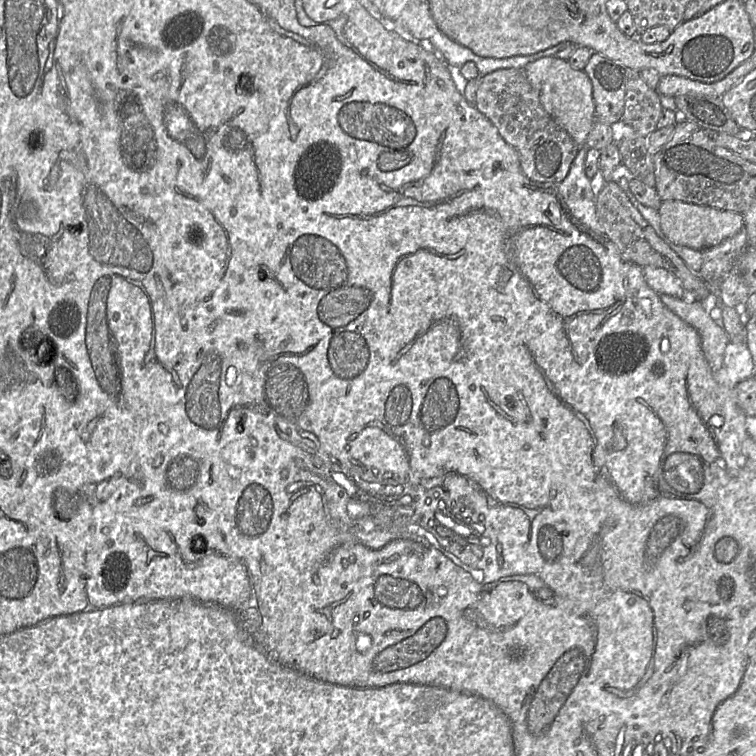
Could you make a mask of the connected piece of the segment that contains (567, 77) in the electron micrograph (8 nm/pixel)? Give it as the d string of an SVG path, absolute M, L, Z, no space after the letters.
M543 57L524 67L527 80L537 92L544 110L580 146L585 146L595 122L592 83L584 70L573 69L567 60Z

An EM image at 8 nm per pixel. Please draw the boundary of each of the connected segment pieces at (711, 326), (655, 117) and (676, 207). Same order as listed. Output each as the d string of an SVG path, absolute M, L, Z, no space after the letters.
M659 294L661 301L684 322L695 328L701 339L703 354L713 372L721 369L727 343L728 334L720 322L716 322L710 315L710 310L700 300L686 301L667 294Z
M628 70L627 92L621 121L639 136L648 138L657 129L662 111L657 90L647 85L640 71Z
M667 200L658 209L661 230L674 244L695 250L703 250L719 244L744 228L743 214L734 211L720 210L710 206Z

